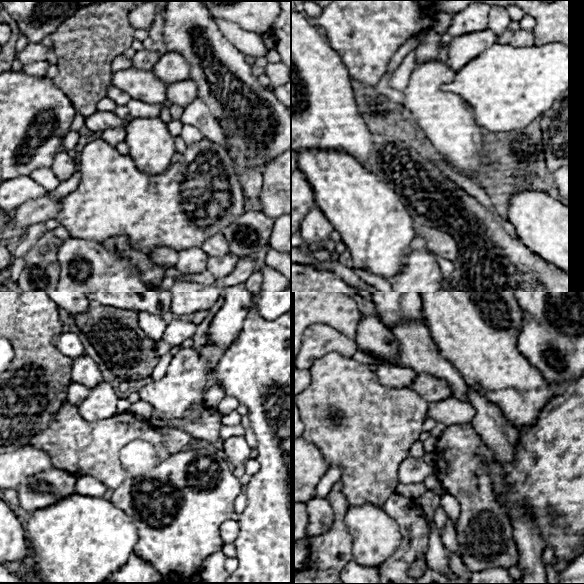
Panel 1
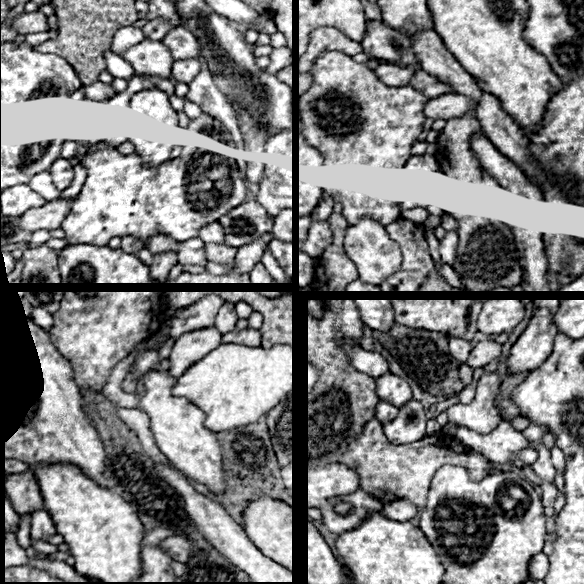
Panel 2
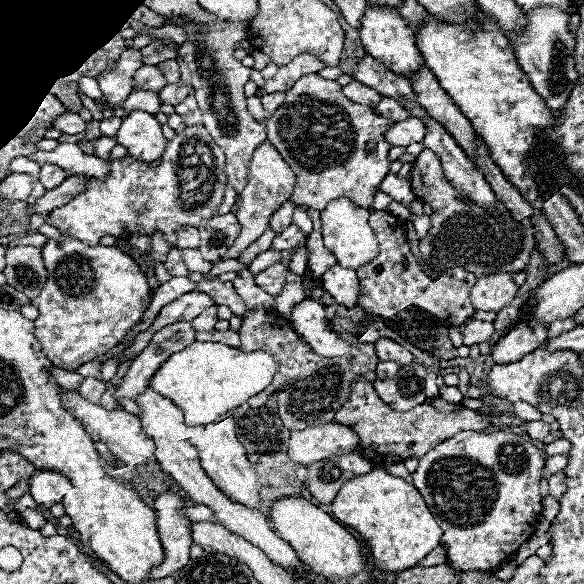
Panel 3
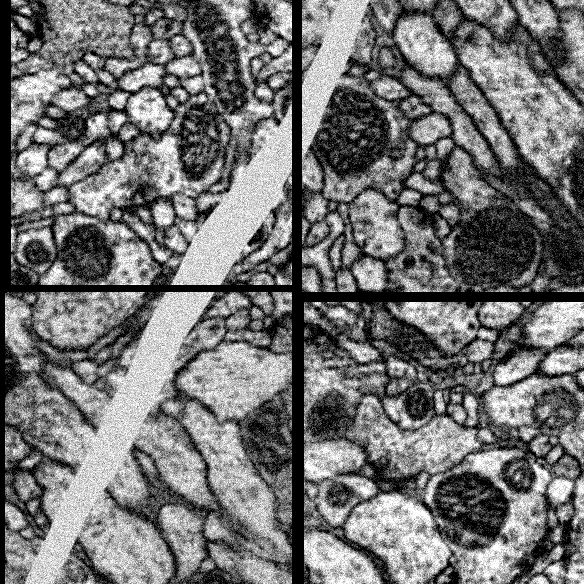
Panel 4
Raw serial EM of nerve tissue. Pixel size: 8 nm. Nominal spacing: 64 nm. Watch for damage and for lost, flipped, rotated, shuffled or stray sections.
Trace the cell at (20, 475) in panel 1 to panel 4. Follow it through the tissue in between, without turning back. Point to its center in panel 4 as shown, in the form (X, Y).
(320, 460)

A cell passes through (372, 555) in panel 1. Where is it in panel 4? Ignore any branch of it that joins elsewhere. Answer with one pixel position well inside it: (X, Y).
(373, 219)

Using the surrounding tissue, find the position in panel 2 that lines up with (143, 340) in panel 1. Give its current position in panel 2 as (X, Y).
(452, 360)

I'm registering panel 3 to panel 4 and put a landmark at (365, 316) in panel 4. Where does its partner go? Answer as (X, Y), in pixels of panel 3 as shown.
(331, 309)

